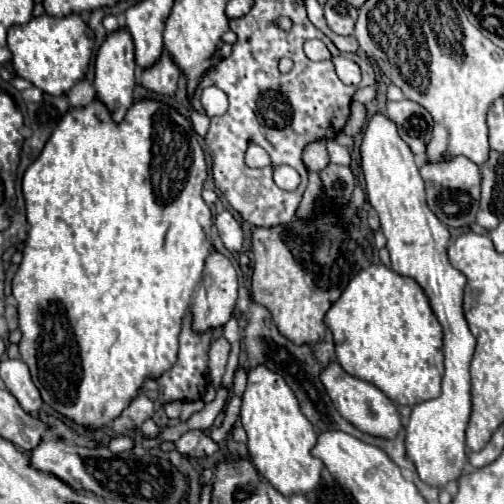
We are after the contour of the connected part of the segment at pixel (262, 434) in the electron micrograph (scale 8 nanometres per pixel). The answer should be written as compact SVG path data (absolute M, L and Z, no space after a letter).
M264 366L252 368L248 374L248 386L242 396L242 426L248 434L248 458L254 468L264 476L282 496L308 494L320 484L320 472L324 468L320 458L310 454L316 432L308 418L300 412L294 392L278 374Z

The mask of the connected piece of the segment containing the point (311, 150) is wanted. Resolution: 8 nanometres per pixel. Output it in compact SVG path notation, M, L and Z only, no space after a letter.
M318 140L306 146L304 150L304 164L310 172L320 172L328 166L328 152L326 152L326 142L328 140Z

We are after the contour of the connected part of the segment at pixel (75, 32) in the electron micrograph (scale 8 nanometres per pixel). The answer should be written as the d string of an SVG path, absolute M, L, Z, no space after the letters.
M42 14L26 24L12 26L8 30L8 46L14 70L20 78L32 82L46 94L60 96L84 78L94 48L94 34L78 14L64 18Z

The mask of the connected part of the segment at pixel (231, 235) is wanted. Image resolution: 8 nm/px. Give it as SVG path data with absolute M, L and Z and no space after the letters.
M224 210L214 218L214 224L218 228L218 234L220 234L224 246L230 252L238 252L242 248L242 228L236 222L236 218Z

